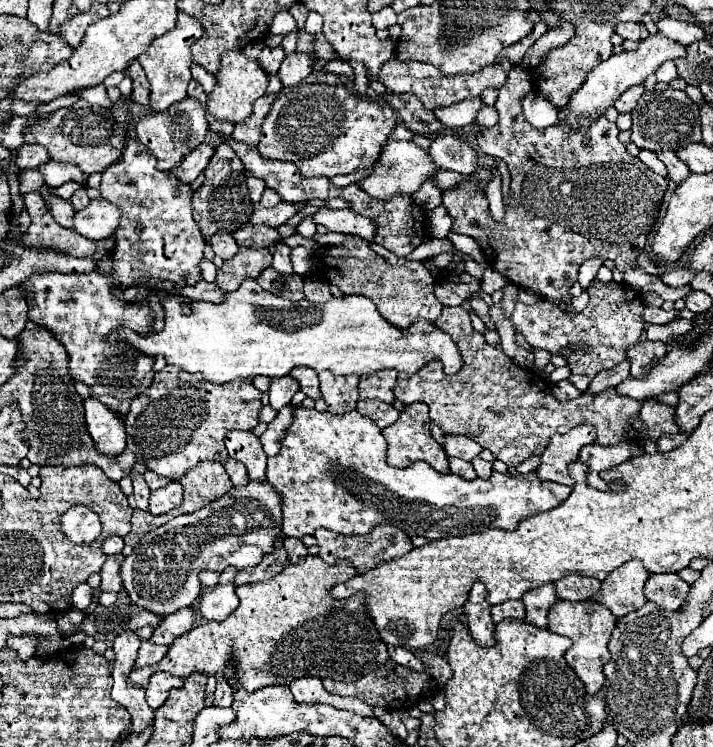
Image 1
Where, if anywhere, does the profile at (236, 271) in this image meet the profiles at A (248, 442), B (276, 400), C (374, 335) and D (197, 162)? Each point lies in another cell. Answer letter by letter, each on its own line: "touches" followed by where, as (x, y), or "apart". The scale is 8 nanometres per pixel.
A: apart
B: apart
C: touches (240, 283)
D: apart

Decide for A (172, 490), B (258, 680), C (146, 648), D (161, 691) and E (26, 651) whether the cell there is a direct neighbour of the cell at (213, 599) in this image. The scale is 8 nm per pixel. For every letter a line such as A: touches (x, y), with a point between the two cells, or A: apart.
A: apart
B: touches (231, 612)
C: apart
D: apart
E: apart

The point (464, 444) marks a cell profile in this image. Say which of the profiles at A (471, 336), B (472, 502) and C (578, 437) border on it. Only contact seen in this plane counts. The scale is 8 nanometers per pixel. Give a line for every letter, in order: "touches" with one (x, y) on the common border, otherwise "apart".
A: touches (467, 437)
B: apart
C: apart

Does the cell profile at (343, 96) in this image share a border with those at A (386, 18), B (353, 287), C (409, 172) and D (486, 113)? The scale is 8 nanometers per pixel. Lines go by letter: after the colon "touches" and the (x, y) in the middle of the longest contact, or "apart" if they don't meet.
A: apart
B: apart
C: touches (382, 149)
D: apart

